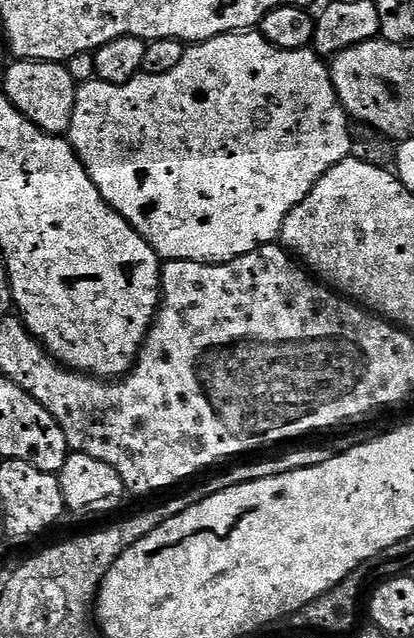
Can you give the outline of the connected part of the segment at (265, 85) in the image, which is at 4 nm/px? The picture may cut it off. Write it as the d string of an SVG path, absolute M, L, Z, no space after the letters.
M257 30L227 32L212 40L192 43L184 51L181 62L177 62L169 74L140 74L124 84L110 84L96 78L88 84L78 85L69 139L101 198L105 198L110 208L121 214L121 218L128 220L143 235L145 242L149 242L158 256L164 261L192 260L202 264L228 264L263 244L276 243L287 215L311 193L313 186L327 171L351 156L349 117L339 103L339 96L331 81L331 70L324 57L315 55L310 47L281 50L270 44Z

